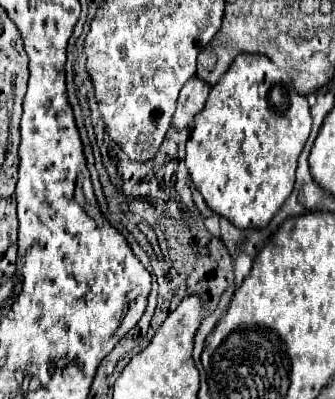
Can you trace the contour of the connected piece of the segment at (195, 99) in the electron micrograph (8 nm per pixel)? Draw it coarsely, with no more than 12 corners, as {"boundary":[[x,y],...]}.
{"boundary":[[193,76],[181,90],[173,116],[175,128],[187,128],[203,110],[211,84]]}

